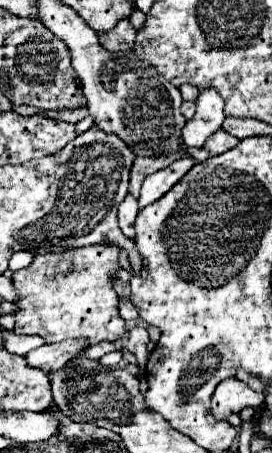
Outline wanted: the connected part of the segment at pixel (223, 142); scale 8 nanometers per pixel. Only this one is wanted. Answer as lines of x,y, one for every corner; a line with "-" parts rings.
215,131
215,133
207,139
207,143
205,143
203,147
199,147
199,149
187,149
187,151
189,151
189,155
191,155
195,161
201,163
201,161
205,161
205,159
209,159
209,157
217,157
217,155
233,149
237,143
239,143
239,139
233,137
233,135
229,135
227,131

